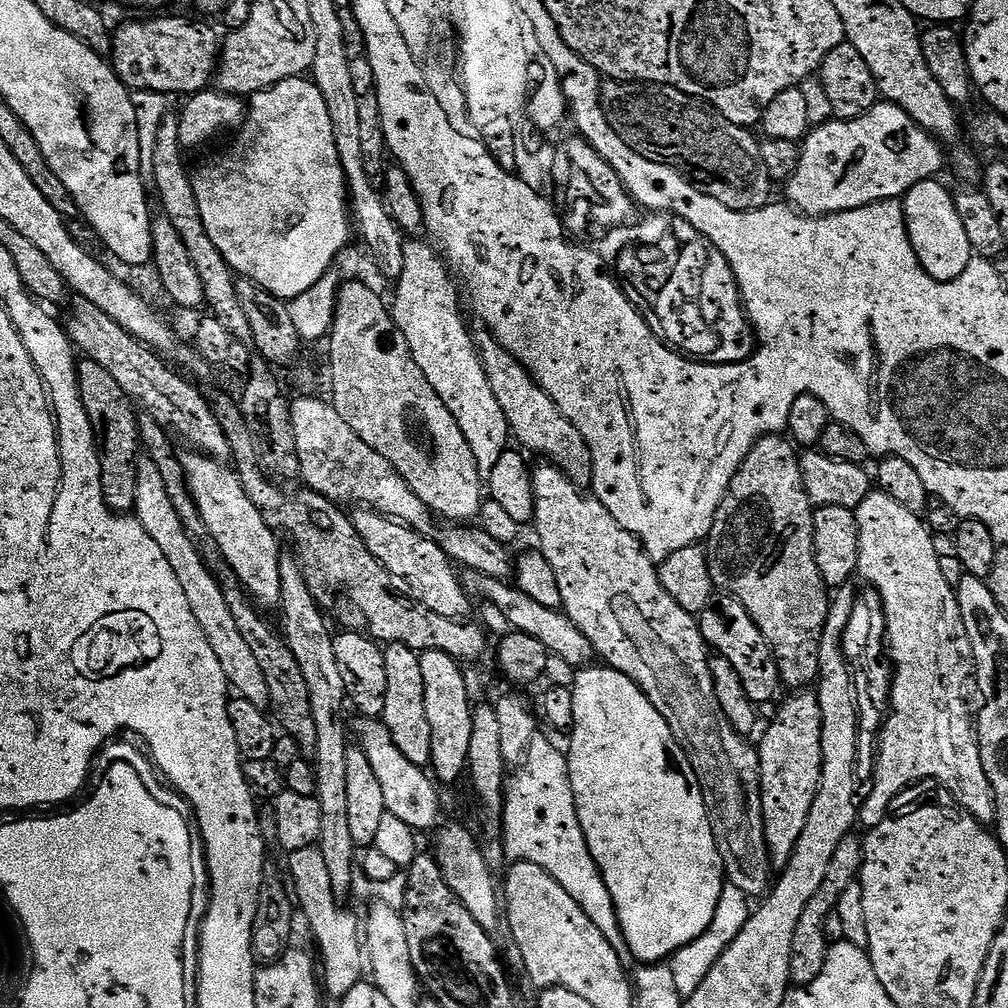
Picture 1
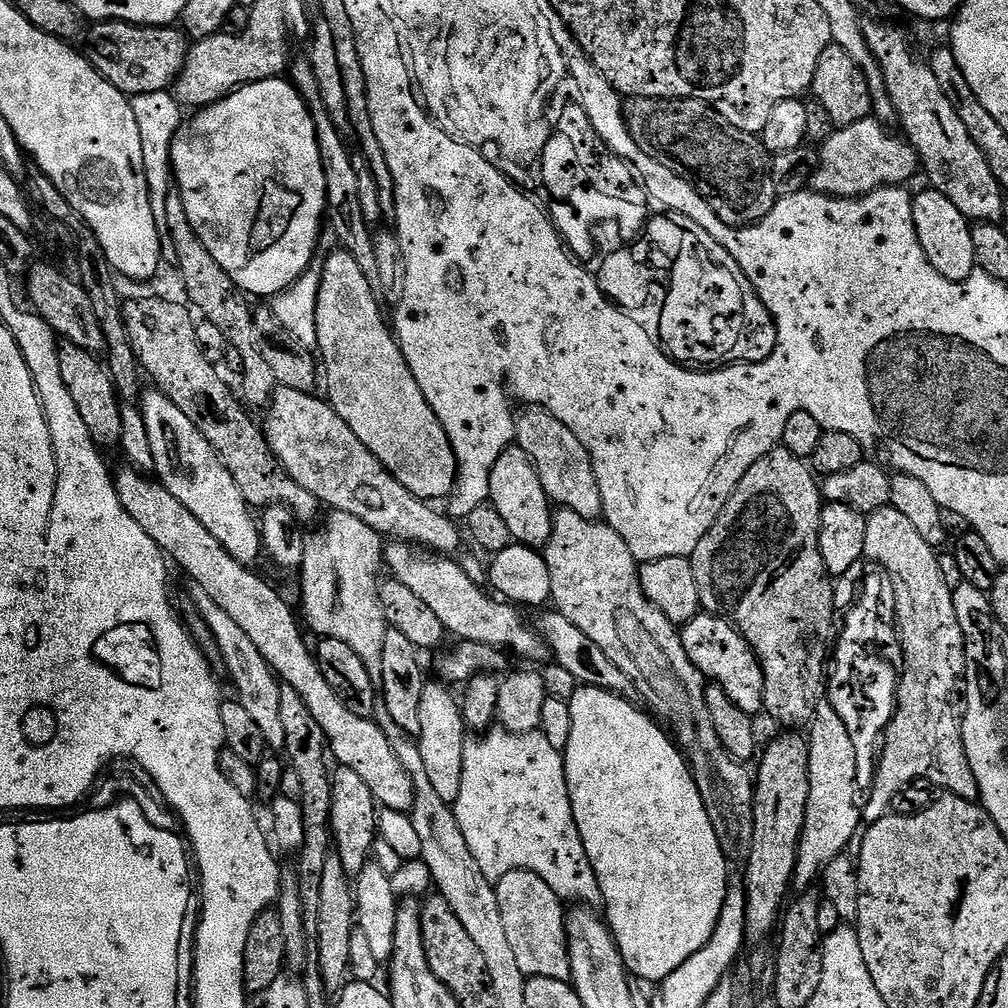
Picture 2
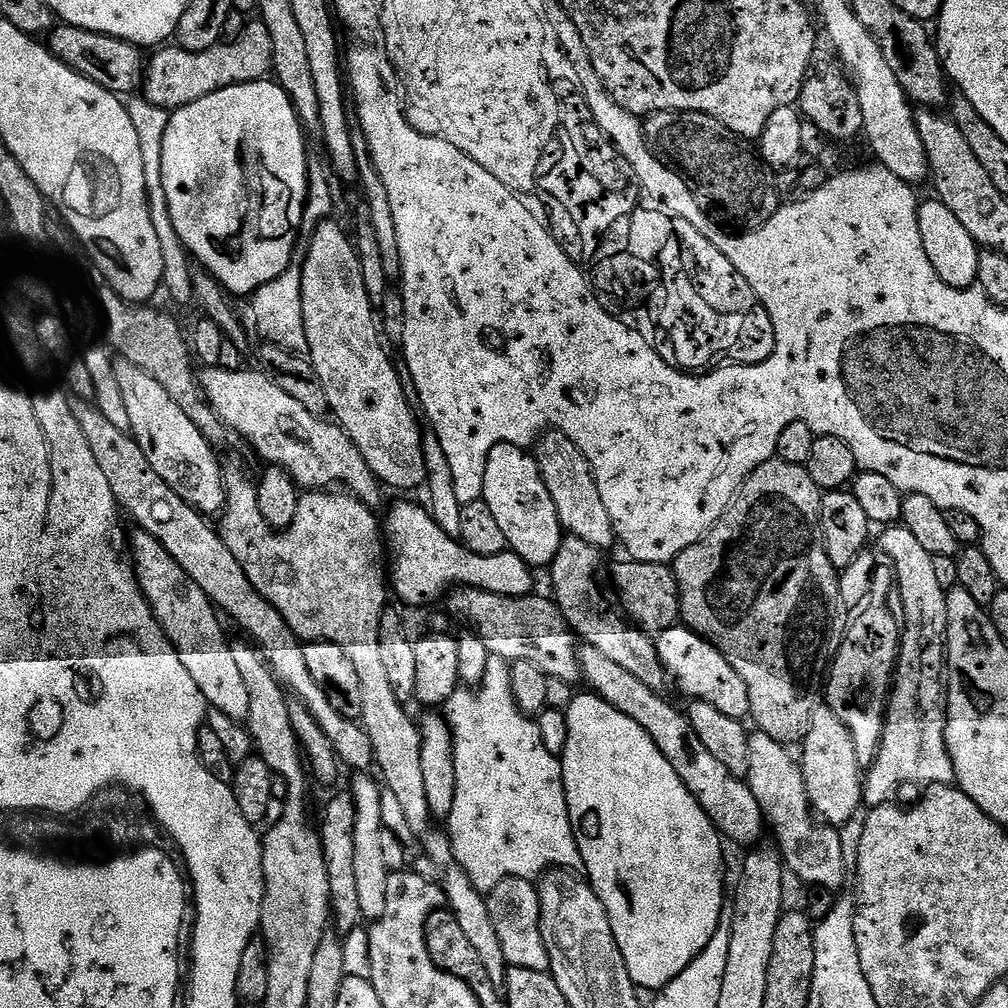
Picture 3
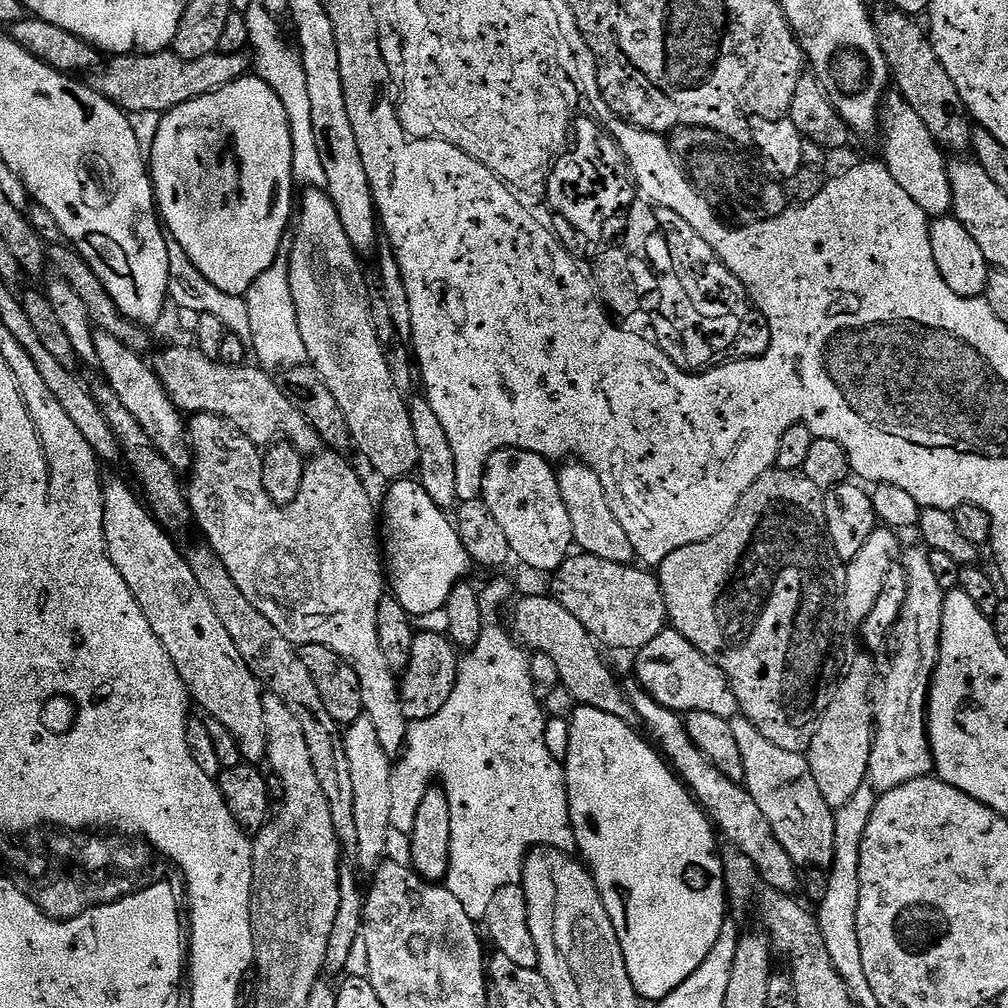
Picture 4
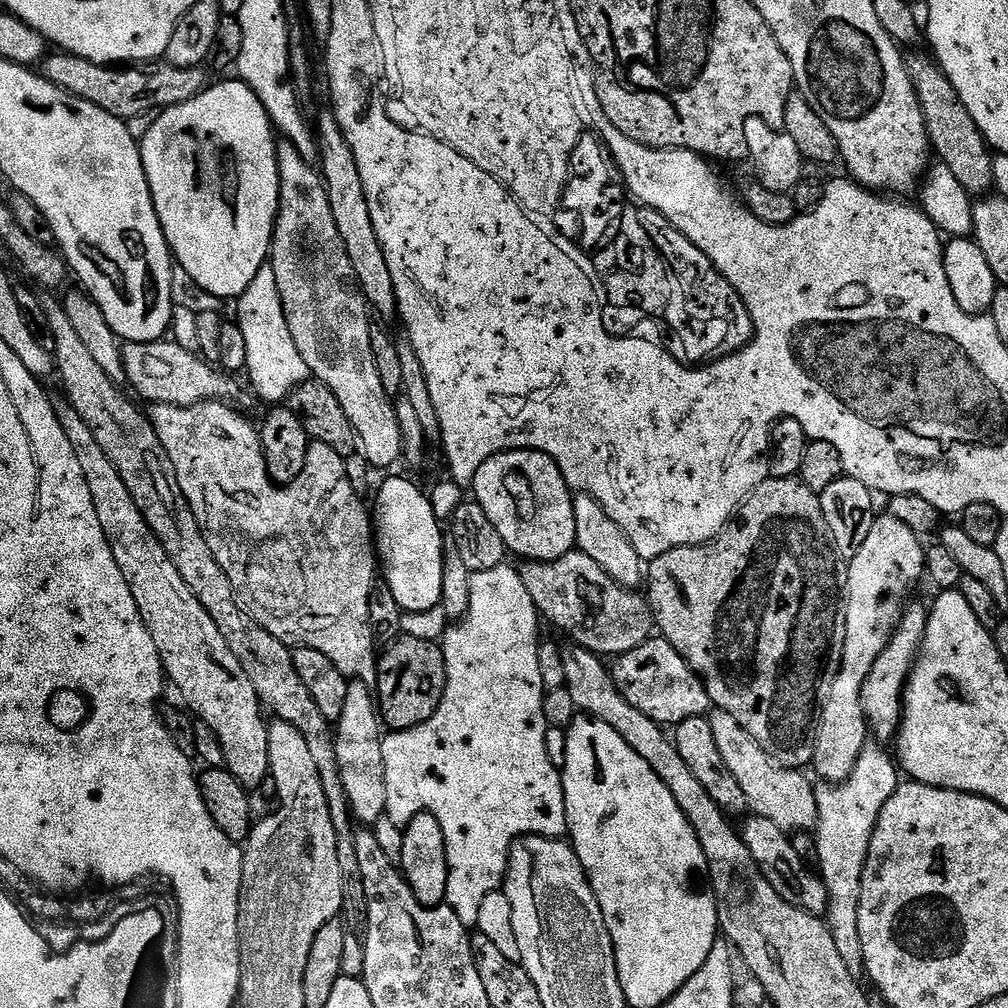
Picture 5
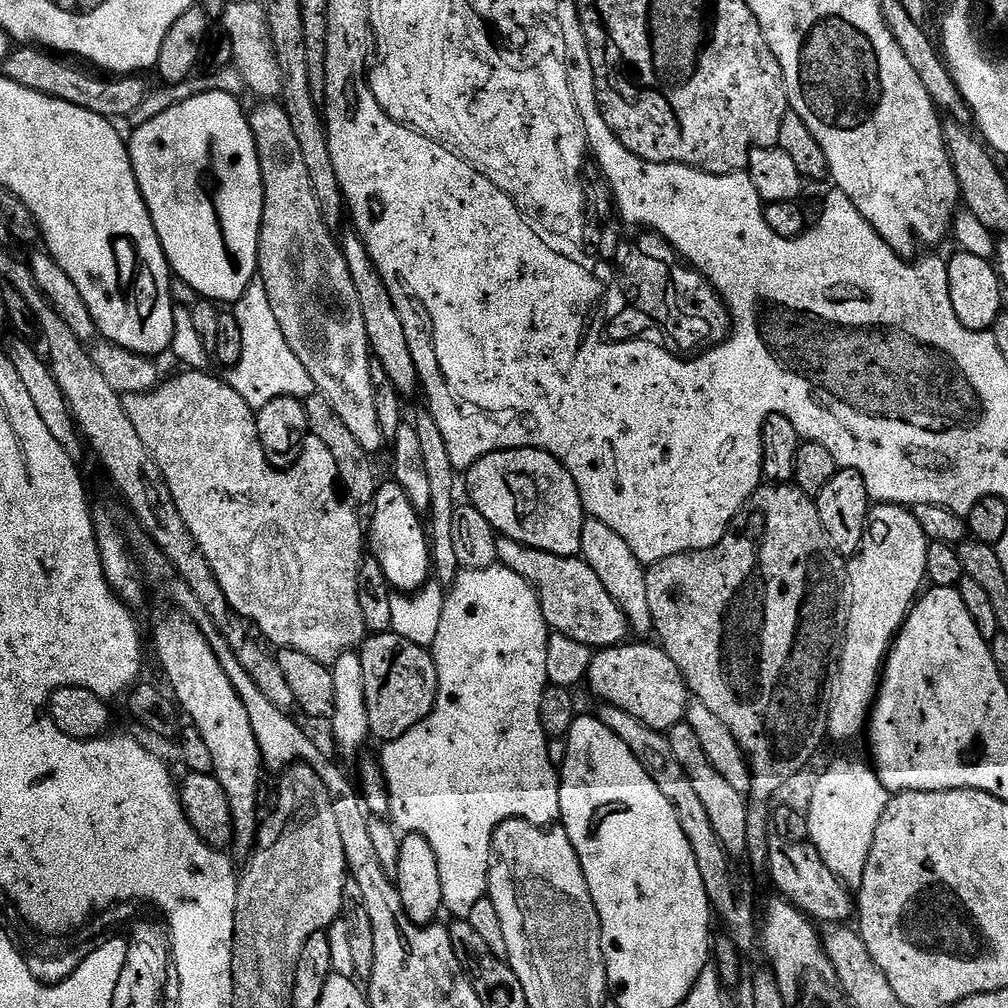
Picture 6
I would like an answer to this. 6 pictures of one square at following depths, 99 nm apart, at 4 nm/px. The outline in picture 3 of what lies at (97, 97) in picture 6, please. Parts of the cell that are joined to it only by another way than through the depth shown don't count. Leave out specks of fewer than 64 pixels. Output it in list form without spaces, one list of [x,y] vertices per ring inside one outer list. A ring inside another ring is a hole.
[[[259,18],[248,22],[244,33],[232,43],[221,42],[201,52],[191,52],[179,46],[164,46],[152,54],[146,64],[142,96],[154,106],[167,110],[189,106],[226,86],[263,80],[273,71],[270,34]]]

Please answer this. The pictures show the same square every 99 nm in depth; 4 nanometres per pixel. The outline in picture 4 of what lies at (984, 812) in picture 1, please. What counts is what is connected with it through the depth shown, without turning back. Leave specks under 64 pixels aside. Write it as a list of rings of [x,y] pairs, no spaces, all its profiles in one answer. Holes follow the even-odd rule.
[[[912,548],[909,552],[907,549],[902,556],[902,576],[908,581],[906,602],[894,629],[896,653],[892,656],[880,701],[874,704],[874,739],[867,783],[880,794],[929,775],[934,768],[928,746],[928,690],[940,657],[942,606],[946,593],[934,578],[928,552],[920,548]]]

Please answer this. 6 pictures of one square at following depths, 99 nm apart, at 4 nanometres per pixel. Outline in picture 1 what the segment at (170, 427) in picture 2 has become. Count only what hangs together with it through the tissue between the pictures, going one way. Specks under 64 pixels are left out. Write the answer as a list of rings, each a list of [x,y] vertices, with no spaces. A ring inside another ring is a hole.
[[[188,450],[179,457],[189,493],[197,504],[206,530],[218,542],[218,550],[234,570],[245,592],[259,605],[280,604],[282,582],[280,581],[280,557],[282,549],[277,533],[258,514],[258,506],[250,502],[240,477],[227,463],[209,458],[199,451]]]

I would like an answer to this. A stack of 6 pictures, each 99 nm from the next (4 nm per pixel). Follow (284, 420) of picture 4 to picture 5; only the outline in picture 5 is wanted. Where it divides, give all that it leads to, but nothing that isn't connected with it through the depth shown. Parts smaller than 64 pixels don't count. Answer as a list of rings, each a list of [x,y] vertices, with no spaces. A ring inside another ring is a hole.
[[[171,338],[154,342],[125,343],[121,347],[124,380],[127,387],[137,392],[149,405],[177,404],[185,408],[203,400],[235,401],[240,392],[239,379],[213,366],[193,349],[178,346]]]

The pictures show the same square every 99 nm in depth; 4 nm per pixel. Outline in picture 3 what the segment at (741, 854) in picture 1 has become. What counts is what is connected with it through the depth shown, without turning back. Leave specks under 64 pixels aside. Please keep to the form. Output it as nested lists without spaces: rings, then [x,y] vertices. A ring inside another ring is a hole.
[[[565,535],[558,554],[550,565],[551,595],[560,607],[560,613],[566,618],[568,627],[583,643],[602,650],[602,654],[607,654],[613,662],[618,662],[618,666],[630,670],[634,678],[646,682],[646,686],[654,691],[663,693],[664,683],[669,683],[670,677],[664,671],[655,639],[643,628],[625,619],[619,611],[616,613],[608,605],[607,598],[600,593],[600,556],[601,549],[590,546],[590,542],[582,542],[582,538],[577,536]]]

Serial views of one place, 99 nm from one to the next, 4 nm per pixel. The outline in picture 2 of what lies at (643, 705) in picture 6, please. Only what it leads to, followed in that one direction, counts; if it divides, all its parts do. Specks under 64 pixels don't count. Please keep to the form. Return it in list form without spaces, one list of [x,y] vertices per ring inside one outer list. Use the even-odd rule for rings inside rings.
[[[701,611],[699,616],[680,628],[680,637],[690,662],[694,662],[694,666],[698,666],[700,673],[711,683],[722,686],[738,710],[753,718],[764,712],[764,671],[760,660],[752,652],[746,638],[742,638],[740,631],[730,621],[722,616],[714,616],[711,612]]]

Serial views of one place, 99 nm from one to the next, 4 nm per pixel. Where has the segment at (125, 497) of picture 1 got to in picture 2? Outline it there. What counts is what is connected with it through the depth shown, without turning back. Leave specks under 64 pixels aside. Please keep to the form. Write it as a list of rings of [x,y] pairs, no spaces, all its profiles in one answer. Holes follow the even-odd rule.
[[[61,343],[58,354],[58,366],[62,366],[62,382],[66,382],[66,390],[70,390],[70,398],[78,406],[78,414],[86,421],[86,430],[90,430],[90,438],[97,448],[115,449],[122,434],[121,399],[118,397],[115,382],[103,363],[100,364],[93,353],[71,343]]]

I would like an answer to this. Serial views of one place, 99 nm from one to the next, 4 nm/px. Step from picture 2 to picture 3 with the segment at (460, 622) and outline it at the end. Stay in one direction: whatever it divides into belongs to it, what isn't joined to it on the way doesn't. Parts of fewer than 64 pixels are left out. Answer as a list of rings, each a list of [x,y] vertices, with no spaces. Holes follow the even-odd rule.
[[[460,586],[447,597],[447,600],[449,599],[447,611],[453,617],[461,616],[466,623],[473,624],[471,627],[475,634],[480,636],[486,650],[495,659],[534,662],[534,666],[538,666],[538,670],[542,670],[549,677],[562,679],[573,686],[579,685],[582,675],[578,637],[568,627],[555,599],[547,595],[546,597],[536,595],[499,596],[477,588]]]

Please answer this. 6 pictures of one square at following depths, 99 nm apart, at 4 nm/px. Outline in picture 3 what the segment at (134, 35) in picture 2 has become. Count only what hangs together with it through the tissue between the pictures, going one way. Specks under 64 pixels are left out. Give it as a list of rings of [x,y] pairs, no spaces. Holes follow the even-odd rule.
[[[61,23],[59,26],[53,27],[47,37],[46,46],[66,66],[70,66],[78,74],[98,82],[98,86],[111,92],[132,94],[143,83],[146,56],[139,44],[131,44],[122,38],[114,38],[106,34],[98,34],[94,30],[82,30],[73,24]]]

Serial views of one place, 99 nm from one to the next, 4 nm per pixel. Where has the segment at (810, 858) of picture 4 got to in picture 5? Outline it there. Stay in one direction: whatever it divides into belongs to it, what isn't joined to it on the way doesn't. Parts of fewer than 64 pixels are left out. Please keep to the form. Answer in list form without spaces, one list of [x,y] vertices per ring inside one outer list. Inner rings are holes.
[[[712,710],[707,717],[710,730],[714,730],[714,742],[718,742],[718,751],[722,753],[726,766],[730,766],[730,774],[738,778],[738,786],[742,786],[742,794],[746,794],[749,809],[757,816],[770,818],[770,822],[774,822],[774,826],[783,832],[812,832],[819,810],[813,781],[808,781],[803,771],[781,768],[770,754],[766,754],[766,750],[762,750],[762,746],[758,746],[758,742],[754,742],[754,738],[750,738],[746,730],[742,730],[742,726],[738,726],[738,721],[730,714]]]

